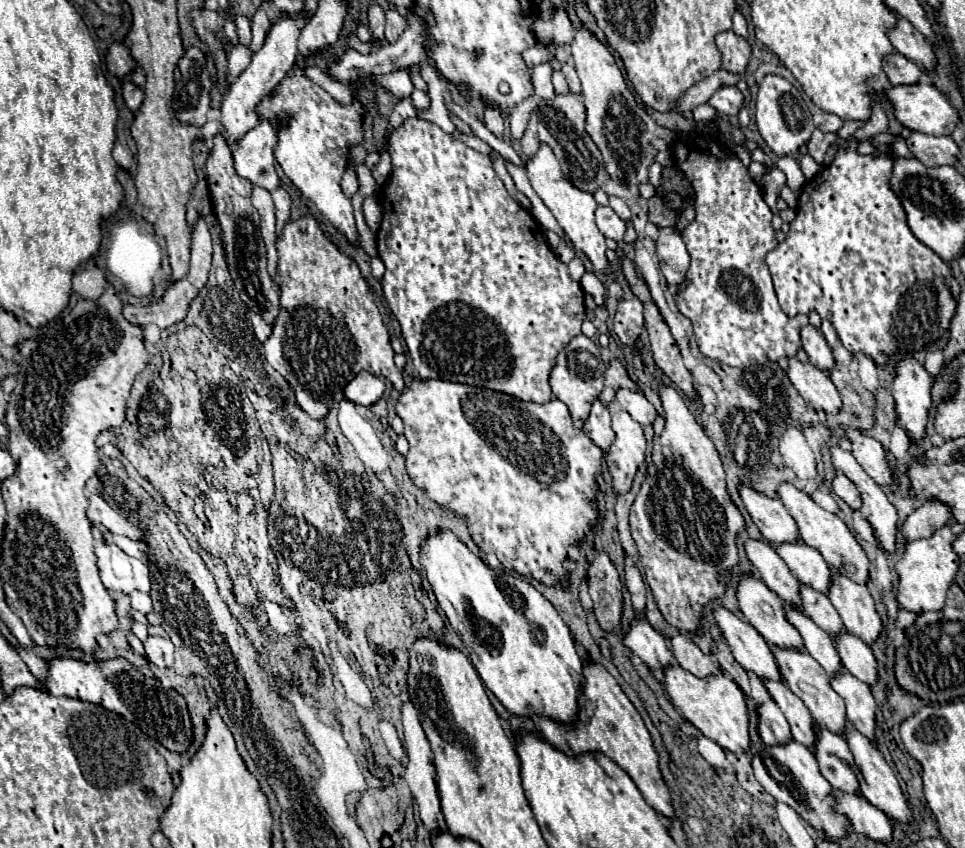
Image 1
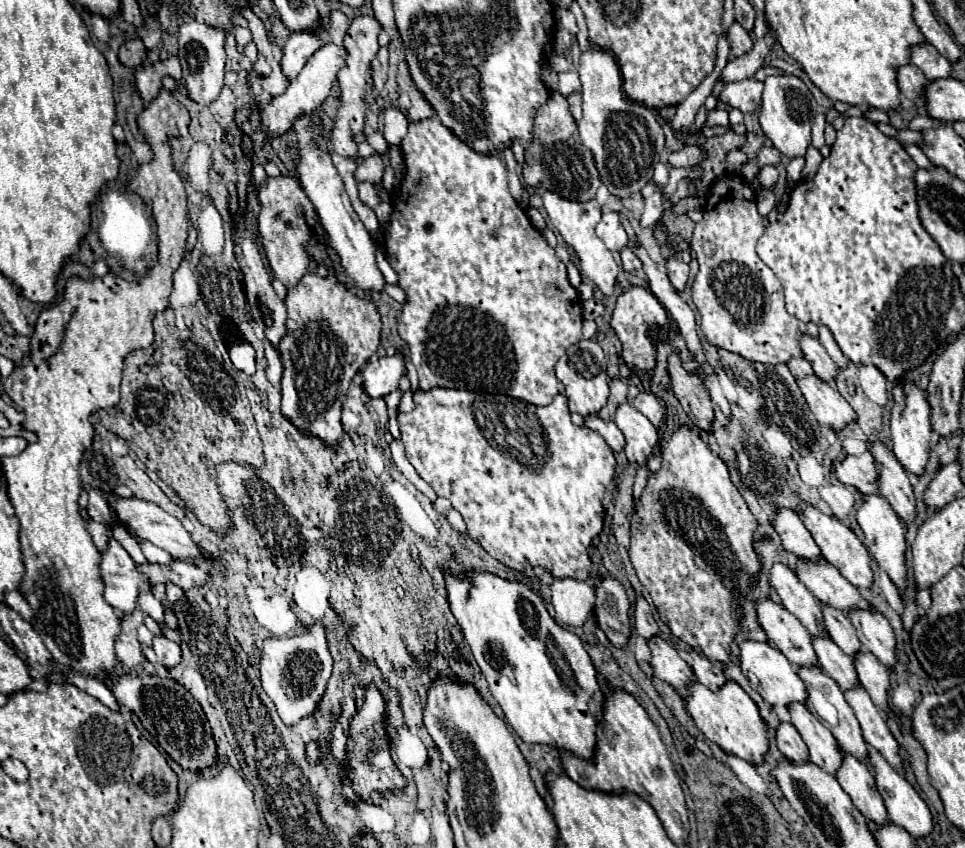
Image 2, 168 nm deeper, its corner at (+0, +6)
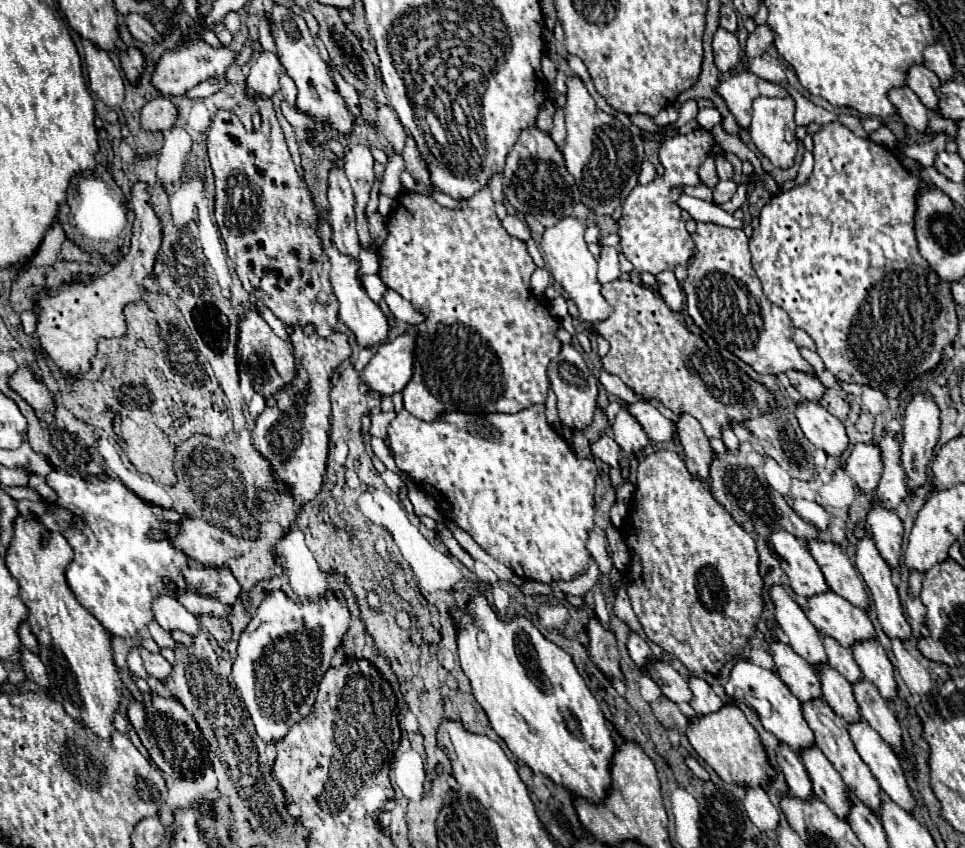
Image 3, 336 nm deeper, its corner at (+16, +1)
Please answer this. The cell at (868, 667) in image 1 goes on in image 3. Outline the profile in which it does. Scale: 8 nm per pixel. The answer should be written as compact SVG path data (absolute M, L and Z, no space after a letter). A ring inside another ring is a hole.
M860 681L854 685L854 697L858 701L862 719L866 719L868 725L892 747L892 751L896 755L900 755L904 749L902 747L902 729L896 721L894 711L880 697L878 689L868 681Z

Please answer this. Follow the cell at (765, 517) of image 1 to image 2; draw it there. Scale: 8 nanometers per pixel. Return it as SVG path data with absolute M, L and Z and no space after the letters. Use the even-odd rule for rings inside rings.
M776 506L774 510L774 530L778 532L782 546L794 554L796 558L808 558L808 560L818 560L820 558L820 548L816 546L814 538L802 524L800 516L794 510L780 508Z

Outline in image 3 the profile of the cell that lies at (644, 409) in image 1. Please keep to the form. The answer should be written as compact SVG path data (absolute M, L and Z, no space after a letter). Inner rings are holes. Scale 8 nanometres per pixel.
M638 401L634 405L628 405L628 411L636 417L636 421L644 427L648 437L656 443L666 443L676 439L676 423L666 419L656 407L650 403Z

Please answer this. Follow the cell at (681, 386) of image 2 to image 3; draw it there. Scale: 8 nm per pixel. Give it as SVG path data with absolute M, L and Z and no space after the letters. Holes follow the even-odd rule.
M682 413L680 421L676 425L678 425L680 443L686 453L688 471L696 479L708 481L710 479L710 463L712 463L712 455L714 455L714 451L708 443L708 437L704 435L700 423L688 413Z

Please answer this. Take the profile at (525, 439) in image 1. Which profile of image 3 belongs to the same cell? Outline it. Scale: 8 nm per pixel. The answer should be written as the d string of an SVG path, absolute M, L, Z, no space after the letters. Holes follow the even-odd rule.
M532 405L524 411L518 411L514 415L506 415L506 413L488 413L488 415L468 415L468 413L446 413L442 419L426 423L416 419L414 415L410 415L406 409L402 409L390 423L388 429L390 441L388 447L396 459L396 465L406 471L416 485L428 493L436 503L438 509L444 513L444 517L452 519L458 527L462 527L484 551L488 551L494 559L498 559L500 563L504 563L506 567L510 567L516 575L520 575L522 579L532 579L532 581L542 581L542 583L550 583L550 581L572 581L578 575L582 575L588 569L588 561L590 561L590 551L586 549L586 541L588 541L588 533L594 527L594 479L598 475L598 467L592 459L580 459L576 457L576 453L572 451L572 447L568 445L566 439L562 439L546 421L544 417L544 405Z

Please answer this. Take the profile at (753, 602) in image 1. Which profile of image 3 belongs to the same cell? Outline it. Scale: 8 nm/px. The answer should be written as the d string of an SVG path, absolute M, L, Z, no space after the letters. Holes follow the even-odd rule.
M772 641L770 649L772 649L772 657L778 665L780 679L790 687L790 691L802 703L808 703L808 699L822 697L818 673L810 663L806 663L800 655L796 655L790 645L784 645L780 641Z

